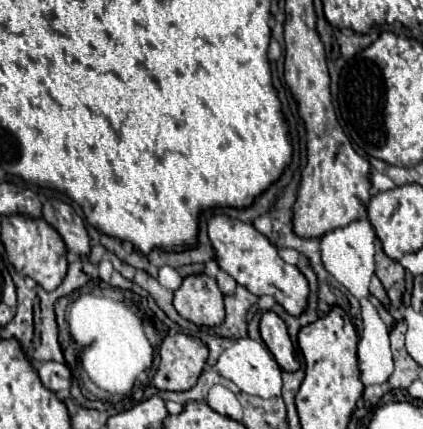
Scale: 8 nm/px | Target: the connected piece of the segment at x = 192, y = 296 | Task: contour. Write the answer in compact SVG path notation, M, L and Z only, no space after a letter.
M207 275L187 277L175 291L173 307L183 319L199 327L217 327L225 319L223 293L219 291L215 279Z

